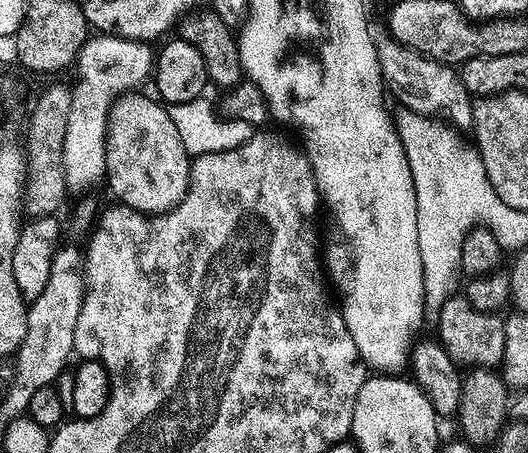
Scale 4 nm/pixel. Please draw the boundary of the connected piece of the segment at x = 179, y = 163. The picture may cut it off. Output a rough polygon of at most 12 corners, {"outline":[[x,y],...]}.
{"outline":[[121,96],[106,183],[135,212],[188,193],[190,155],[168,108]]}

